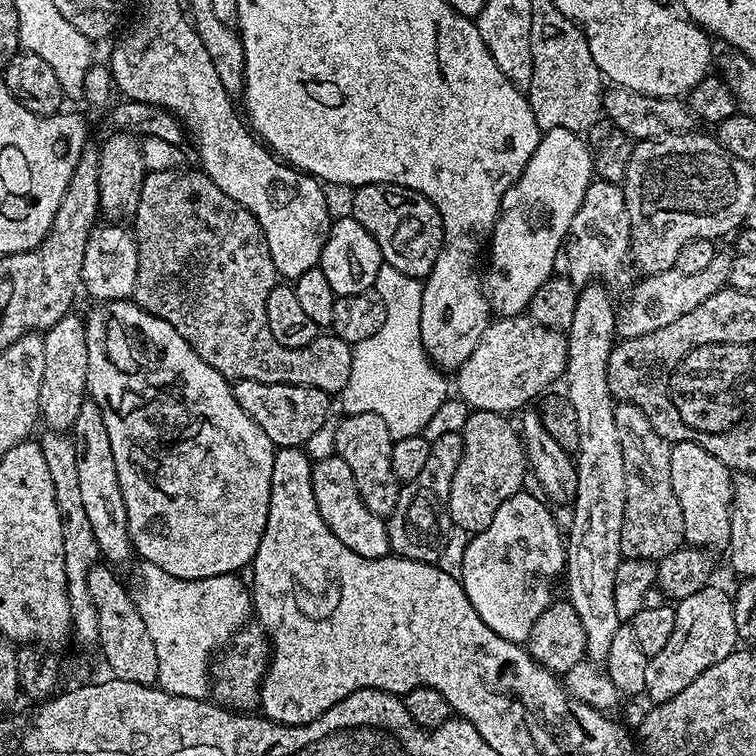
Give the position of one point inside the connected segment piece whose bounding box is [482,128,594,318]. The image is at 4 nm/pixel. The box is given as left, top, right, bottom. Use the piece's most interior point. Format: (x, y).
(536, 212)

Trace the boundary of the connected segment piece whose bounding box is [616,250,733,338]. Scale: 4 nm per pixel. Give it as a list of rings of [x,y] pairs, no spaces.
[[[724,250],[717,251],[714,262],[698,274],[682,274],[682,270],[671,268],[665,272],[654,272],[643,277],[644,281],[632,292],[632,301],[616,314],[616,335],[620,338],[650,334],[670,326],[682,314],[690,314],[694,306],[702,306],[706,298],[720,292],[729,283],[732,274],[733,257],[727,256]]]

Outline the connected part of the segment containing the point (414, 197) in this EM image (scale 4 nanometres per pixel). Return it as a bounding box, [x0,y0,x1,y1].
[350,184,444,278]

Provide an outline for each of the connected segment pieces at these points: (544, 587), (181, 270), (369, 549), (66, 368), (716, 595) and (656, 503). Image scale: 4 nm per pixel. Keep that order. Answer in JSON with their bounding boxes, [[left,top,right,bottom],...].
[[460,490,566,645],[134,168,353,394],[312,456,392,560],[40,314,89,433],[644,586,738,705],[614,403,684,562]]

